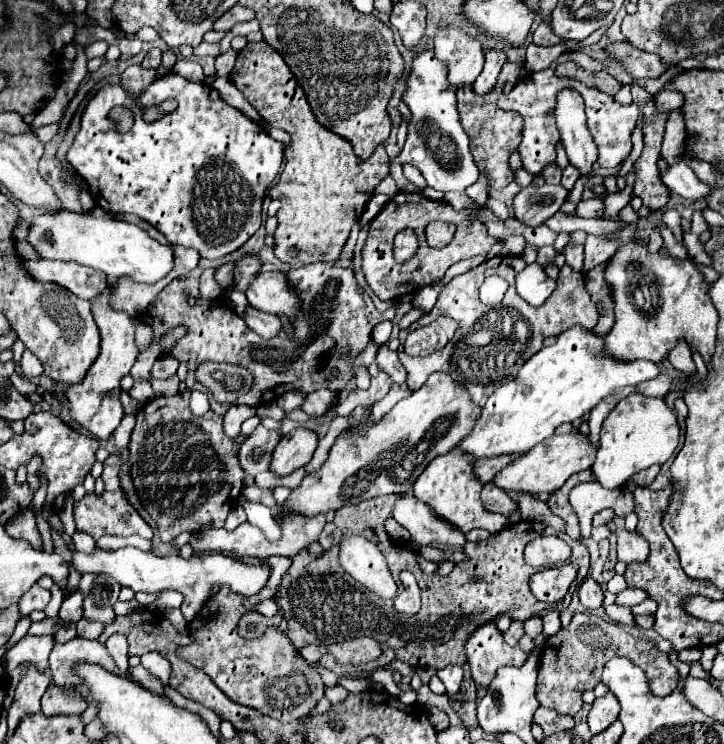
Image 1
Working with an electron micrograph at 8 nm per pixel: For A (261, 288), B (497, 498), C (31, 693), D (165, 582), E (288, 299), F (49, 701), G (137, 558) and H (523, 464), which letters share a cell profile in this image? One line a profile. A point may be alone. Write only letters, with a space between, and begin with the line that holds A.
A E
B
C
D G
F
H

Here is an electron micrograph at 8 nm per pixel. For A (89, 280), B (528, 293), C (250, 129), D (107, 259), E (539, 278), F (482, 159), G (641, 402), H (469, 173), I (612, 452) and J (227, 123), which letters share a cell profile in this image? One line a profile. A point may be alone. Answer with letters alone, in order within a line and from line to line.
A
B E
C J
D
F
G I
H

